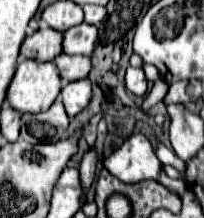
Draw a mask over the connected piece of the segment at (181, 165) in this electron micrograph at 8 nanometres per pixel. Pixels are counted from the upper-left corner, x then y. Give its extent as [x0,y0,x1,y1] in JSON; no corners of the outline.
[157,143,185,179]

